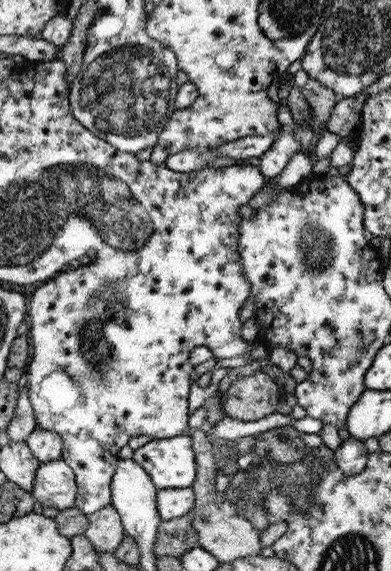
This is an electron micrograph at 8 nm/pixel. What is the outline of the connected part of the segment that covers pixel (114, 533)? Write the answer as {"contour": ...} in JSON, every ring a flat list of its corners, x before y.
{"contour":[[111,504,95,513,86,514,88,526,84,533,97,551,115,553,127,533,120,512]]}

